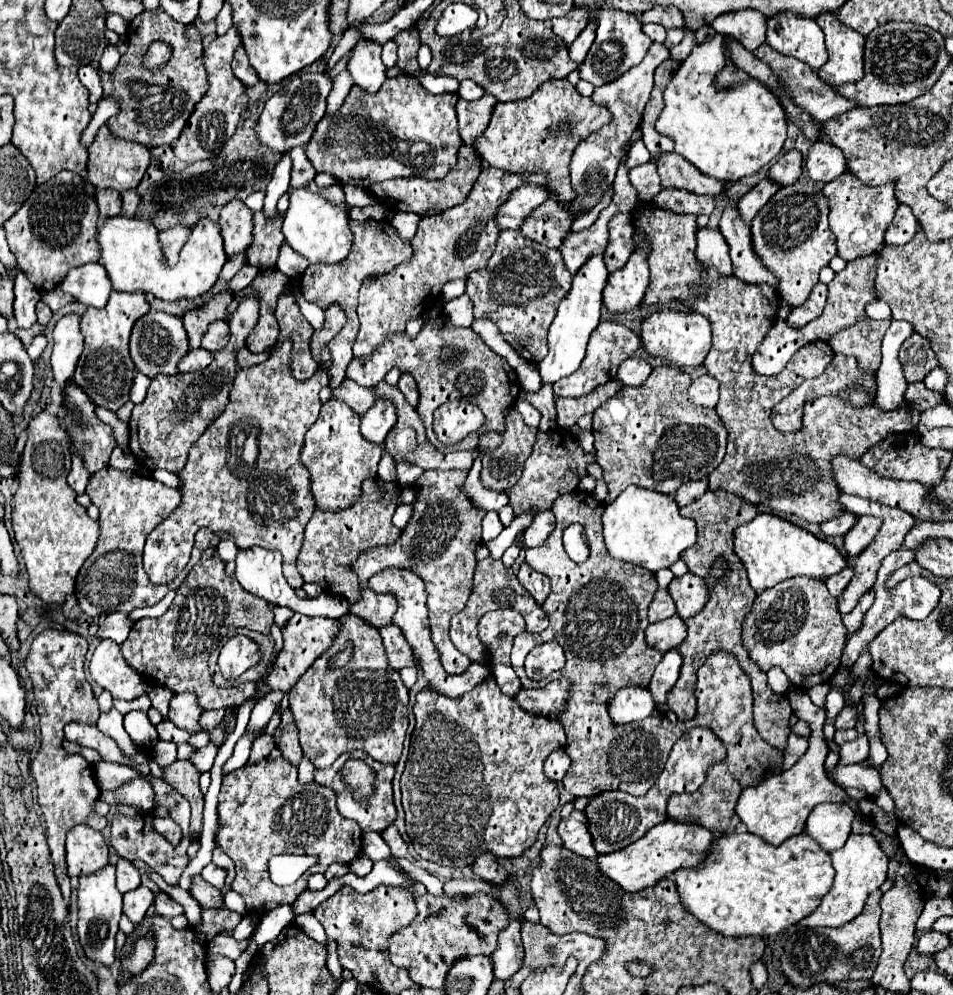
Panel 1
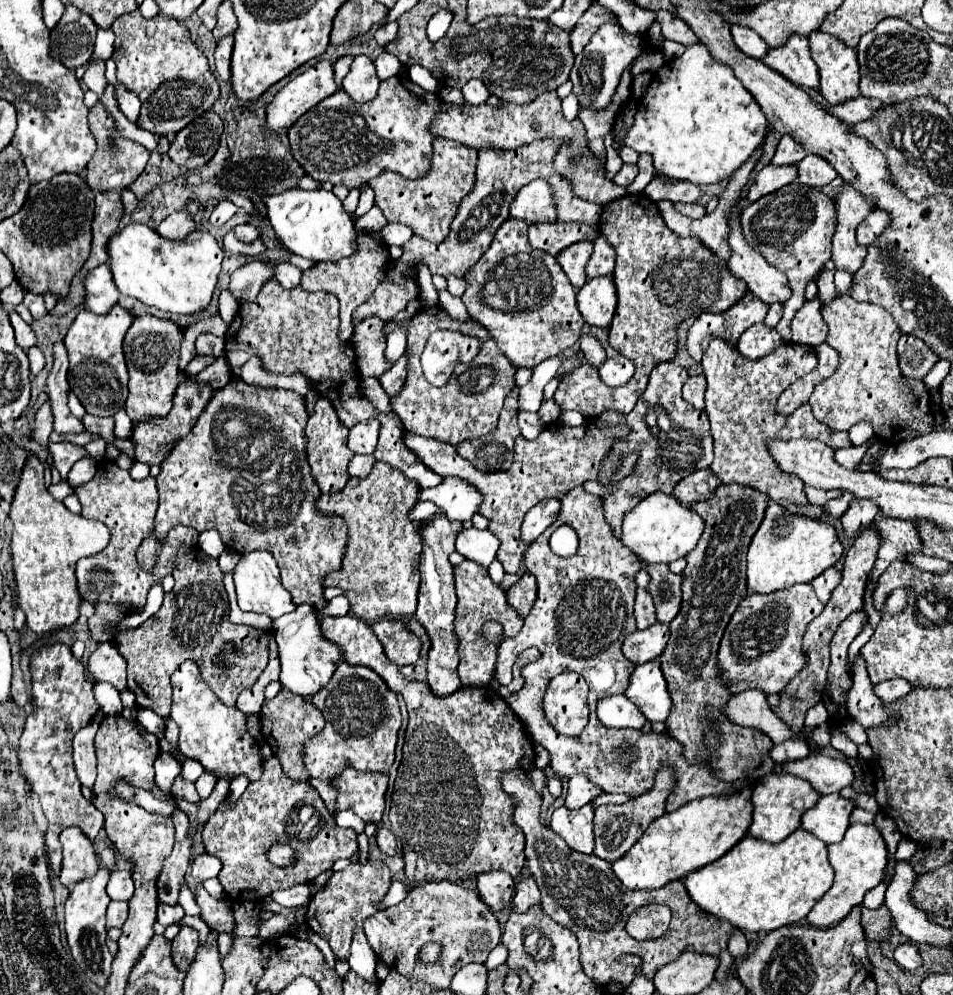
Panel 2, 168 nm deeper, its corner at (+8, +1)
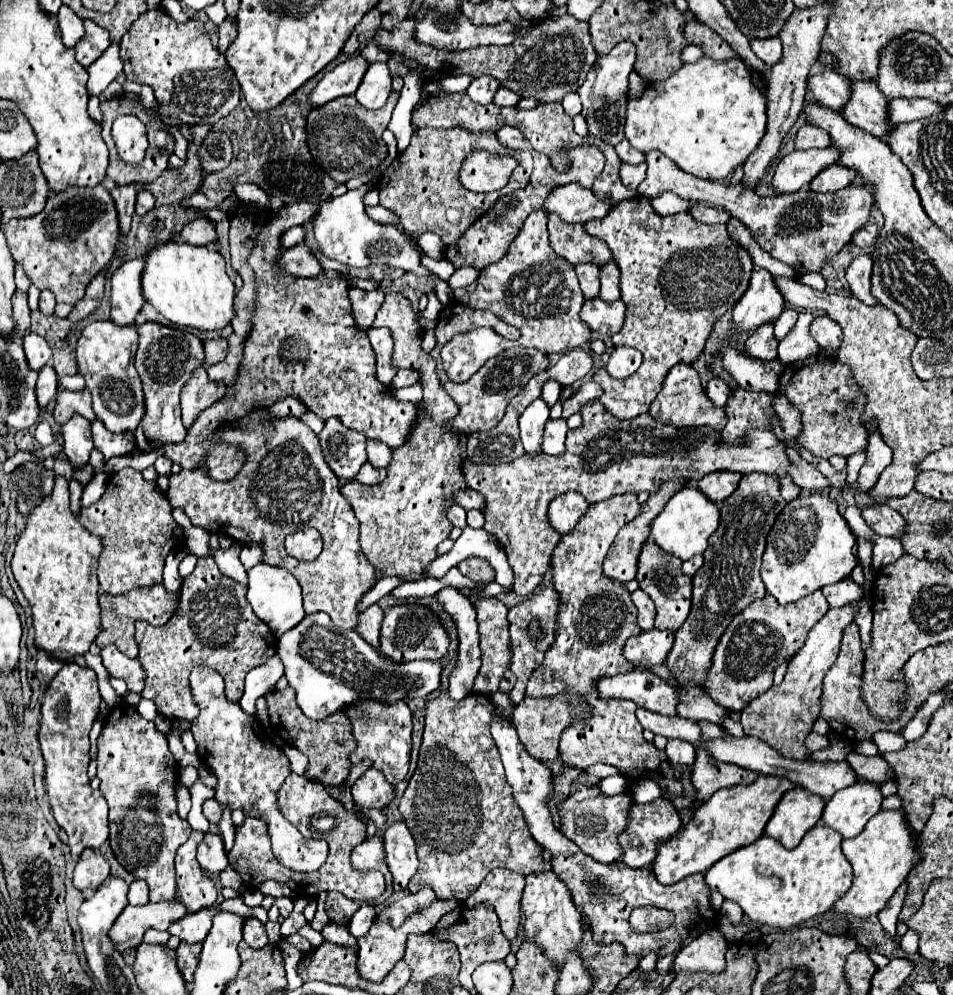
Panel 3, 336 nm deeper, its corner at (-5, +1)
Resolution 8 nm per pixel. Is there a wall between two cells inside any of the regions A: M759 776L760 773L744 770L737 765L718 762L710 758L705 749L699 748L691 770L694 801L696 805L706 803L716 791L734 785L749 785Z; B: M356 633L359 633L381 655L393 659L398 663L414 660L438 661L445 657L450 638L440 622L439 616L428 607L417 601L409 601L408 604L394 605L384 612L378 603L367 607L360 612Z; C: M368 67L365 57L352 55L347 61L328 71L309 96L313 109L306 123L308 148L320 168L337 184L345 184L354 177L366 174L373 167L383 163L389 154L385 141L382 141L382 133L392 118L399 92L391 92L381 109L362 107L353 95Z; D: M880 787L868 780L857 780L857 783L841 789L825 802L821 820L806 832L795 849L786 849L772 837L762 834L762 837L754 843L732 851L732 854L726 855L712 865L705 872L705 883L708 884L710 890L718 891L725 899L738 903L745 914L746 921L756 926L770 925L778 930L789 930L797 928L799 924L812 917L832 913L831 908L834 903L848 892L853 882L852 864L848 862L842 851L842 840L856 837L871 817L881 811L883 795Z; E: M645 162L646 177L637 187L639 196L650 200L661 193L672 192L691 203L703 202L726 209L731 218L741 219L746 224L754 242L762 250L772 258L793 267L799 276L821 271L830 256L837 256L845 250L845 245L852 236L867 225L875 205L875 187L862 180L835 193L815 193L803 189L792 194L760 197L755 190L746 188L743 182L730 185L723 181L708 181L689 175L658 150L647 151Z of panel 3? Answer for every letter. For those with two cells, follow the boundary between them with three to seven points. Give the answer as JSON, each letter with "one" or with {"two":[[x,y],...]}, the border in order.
{"A":"one","B":{"two":[[384,612],[379,627],[378,649]]},"C":{"two":[[352,96],[340,96],[313,108]]},"D":{"two":[[820,822],[834,828],[843,837]]},"E":"one"}

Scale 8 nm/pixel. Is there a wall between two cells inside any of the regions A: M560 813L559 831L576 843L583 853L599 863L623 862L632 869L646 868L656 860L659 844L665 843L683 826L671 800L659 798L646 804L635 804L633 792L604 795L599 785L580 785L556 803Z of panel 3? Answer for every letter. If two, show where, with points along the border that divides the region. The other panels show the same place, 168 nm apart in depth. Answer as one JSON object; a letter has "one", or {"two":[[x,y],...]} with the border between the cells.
{"A":{"two":[[635,804],[628,811],[627,827],[618,836],[618,844],[622,852],[621,861]]}}

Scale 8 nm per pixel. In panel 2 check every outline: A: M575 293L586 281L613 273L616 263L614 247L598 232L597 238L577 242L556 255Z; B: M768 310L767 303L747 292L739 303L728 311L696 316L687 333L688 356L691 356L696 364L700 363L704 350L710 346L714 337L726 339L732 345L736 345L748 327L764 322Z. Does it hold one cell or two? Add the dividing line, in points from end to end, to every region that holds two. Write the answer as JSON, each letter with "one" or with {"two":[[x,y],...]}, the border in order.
{"A":{"two":[[594,240],[591,254],[585,265],[587,280]]},"B":"one"}

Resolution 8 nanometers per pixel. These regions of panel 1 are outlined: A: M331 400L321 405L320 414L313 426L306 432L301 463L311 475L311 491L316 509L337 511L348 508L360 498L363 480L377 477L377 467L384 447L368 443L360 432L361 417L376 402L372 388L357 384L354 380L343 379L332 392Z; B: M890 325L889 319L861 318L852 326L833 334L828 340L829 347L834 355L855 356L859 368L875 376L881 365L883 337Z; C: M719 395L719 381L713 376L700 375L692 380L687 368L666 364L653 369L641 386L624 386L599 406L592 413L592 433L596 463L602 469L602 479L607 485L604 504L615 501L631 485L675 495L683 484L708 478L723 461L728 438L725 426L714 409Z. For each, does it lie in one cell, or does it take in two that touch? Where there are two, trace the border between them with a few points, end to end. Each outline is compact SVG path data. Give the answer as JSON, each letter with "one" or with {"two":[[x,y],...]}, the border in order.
{"A":{"two":[[333,397],[337,396],[342,399],[360,417]]},"B":"one","C":{"two":[[692,380],[687,389],[687,398],[695,404],[713,409]]}}

